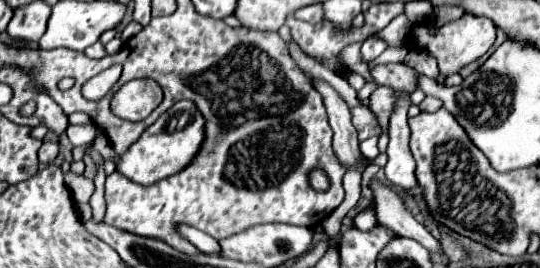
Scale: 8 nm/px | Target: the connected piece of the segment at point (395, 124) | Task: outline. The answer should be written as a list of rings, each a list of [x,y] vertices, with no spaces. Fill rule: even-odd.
[[[397,91],[397,105],[389,119],[389,161],[385,165],[385,175],[393,185],[403,189],[419,187],[415,177],[415,159],[409,151],[409,125],[407,125],[407,107],[411,105],[409,95]]]

